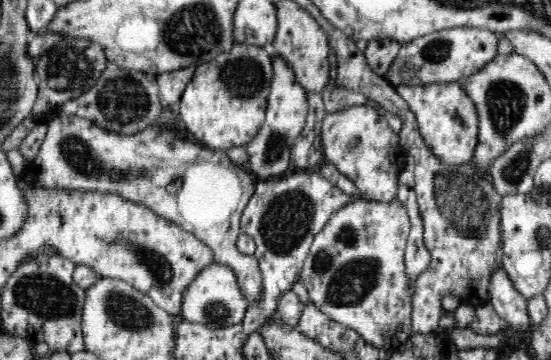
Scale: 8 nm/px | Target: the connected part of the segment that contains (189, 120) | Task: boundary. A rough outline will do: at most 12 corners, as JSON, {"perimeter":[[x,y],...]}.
{"perimeter":[[235,43],[193,68],[177,104],[208,149],[245,146],[274,76],[263,47]]}

